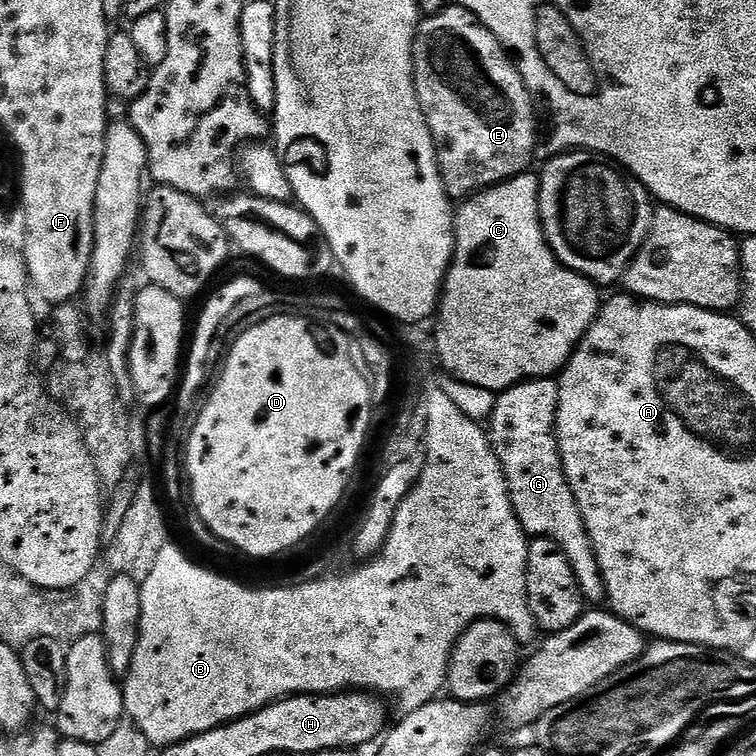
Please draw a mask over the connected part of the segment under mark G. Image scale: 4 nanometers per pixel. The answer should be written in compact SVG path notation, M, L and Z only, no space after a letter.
M541 378L515 384L500 392L495 397L490 417L491 447L505 474L512 509L521 528L529 537L549 541L563 552L576 575L580 596L589 605L600 606L606 600L604 579L580 507L564 477L560 445L556 443L557 391L551 379Z

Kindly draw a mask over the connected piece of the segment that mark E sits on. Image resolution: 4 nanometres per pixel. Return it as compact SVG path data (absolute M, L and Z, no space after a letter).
M445 6L438 12L425 15L414 29L410 64L414 69L416 99L424 114L440 179L449 199L465 199L476 191L504 183L528 170L536 148L536 120L532 117L534 97L505 49L471 12Z

